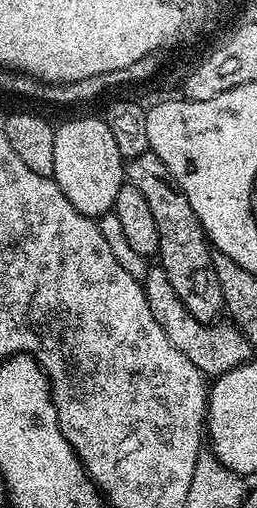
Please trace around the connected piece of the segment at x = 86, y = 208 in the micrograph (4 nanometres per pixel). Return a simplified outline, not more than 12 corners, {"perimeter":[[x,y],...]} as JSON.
{"perimeter":[[104,117],[55,129],[53,181],[79,212],[110,213],[123,159]]}

